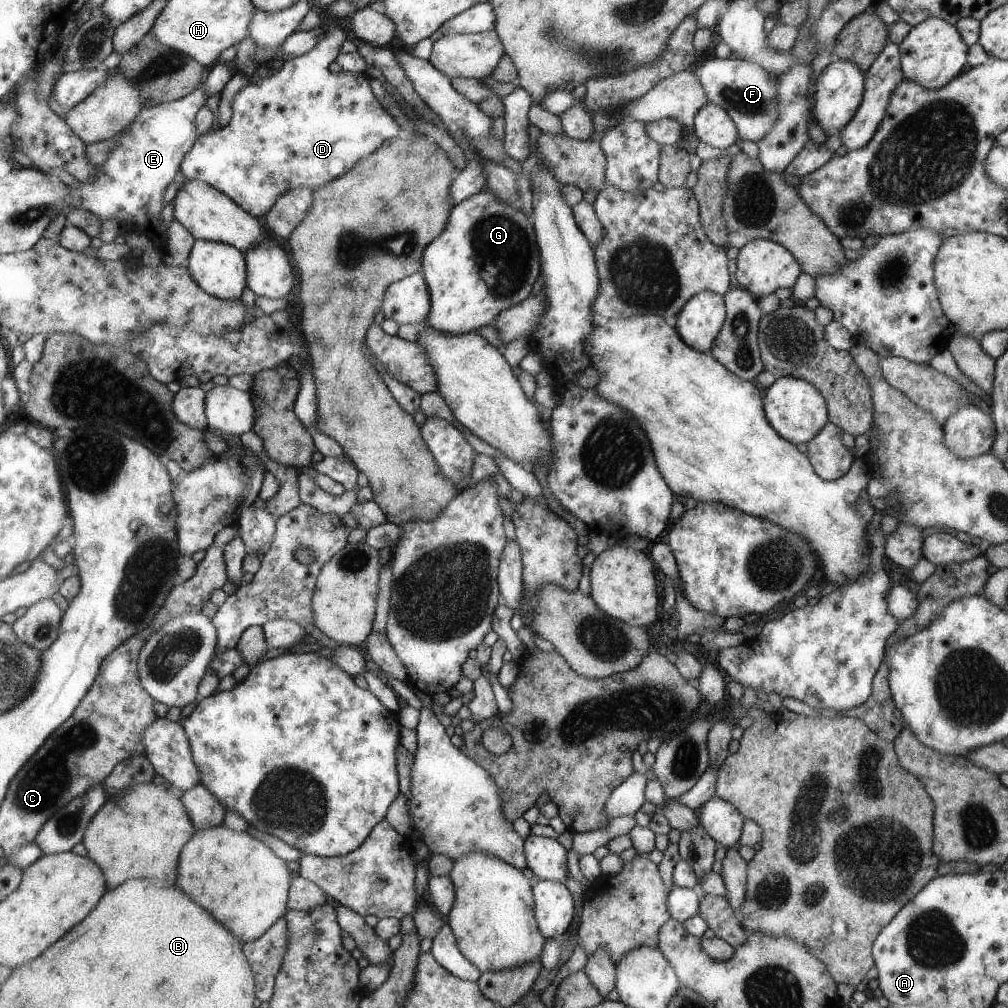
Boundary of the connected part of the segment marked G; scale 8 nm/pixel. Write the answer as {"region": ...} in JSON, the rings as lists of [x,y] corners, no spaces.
{"region":[[[477,192],[453,205],[440,236],[429,242],[420,260],[421,273],[430,294],[430,307],[422,326],[454,335],[477,332],[481,326],[491,324],[502,311],[527,298],[539,274],[540,261],[534,226],[529,221],[521,211],[487,192]]]}

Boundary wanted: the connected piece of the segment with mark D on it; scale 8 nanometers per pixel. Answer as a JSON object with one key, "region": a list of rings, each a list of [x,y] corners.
{"region":[[[323,18],[321,23],[322,35],[317,39],[315,46],[312,46],[302,55],[283,62],[280,70],[271,77],[259,78],[255,76],[255,74],[251,75],[250,81],[245,83],[232,98],[230,104],[232,116],[229,122],[224,127],[219,127],[215,132],[201,135],[192,148],[188,150],[181,161],[181,176],[185,179],[193,179],[207,183],[209,186],[228,195],[238,207],[241,207],[241,210],[252,215],[254,219],[261,221],[264,214],[272,208],[274,202],[283,196],[287,189],[293,187],[311,187],[314,190],[315,187],[326,185],[334,178],[343,176],[343,174],[355,165],[357,160],[371,154],[379,145],[385,142],[385,140],[388,141],[390,138],[402,135],[399,125],[397,125],[393,117],[380,106],[375,96],[373,96],[373,92],[371,92],[371,88],[369,87],[370,78],[365,73],[353,74],[343,70],[331,73],[327,69],[329,64],[338,55],[343,41],[349,37],[345,30],[345,24],[346,22],[331,22],[327,20],[327,18]]]}

